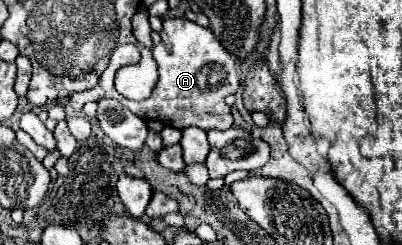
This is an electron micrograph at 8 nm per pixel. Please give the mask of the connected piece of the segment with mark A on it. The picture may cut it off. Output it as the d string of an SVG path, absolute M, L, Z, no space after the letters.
M184 17L164 19L162 41L152 47L152 55L154 55L154 61L158 63L158 83L152 91L152 97L148 97L146 101L134 103L134 101L124 99L114 89L114 73L122 67L122 45L120 45L112 53L110 63L100 77L100 83L94 89L80 91L70 97L72 109L82 111L82 107L88 101L98 103L102 99L116 99L126 109L130 109L134 115L148 119L148 121L156 119L156 121L162 121L164 125L172 125L176 129L196 125L204 131L210 131L210 129L224 131L224 129L232 127L232 113L230 113L230 107L224 103L224 97L238 91L240 77L234 67L234 55L228 53L206 27L200 27L198 23L188 21Z

